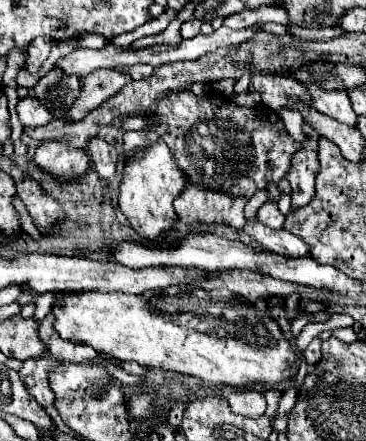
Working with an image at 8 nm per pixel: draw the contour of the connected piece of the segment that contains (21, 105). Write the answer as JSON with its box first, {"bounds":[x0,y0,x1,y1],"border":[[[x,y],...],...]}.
{"bounds":[16,98,52,126],"border":[[[20,98],[16,104],[18,118],[22,126],[42,126],[52,120],[52,114],[36,98]]]}

